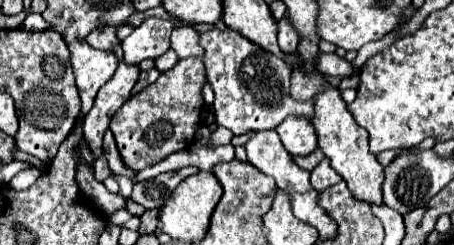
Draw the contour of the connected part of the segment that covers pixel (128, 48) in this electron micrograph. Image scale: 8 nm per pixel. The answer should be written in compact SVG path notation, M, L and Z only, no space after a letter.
M151 17L143 21L143 25L133 29L133 33L121 43L123 61L127 65L139 65L143 59L161 57L169 49L171 31L173 23L167 19Z

